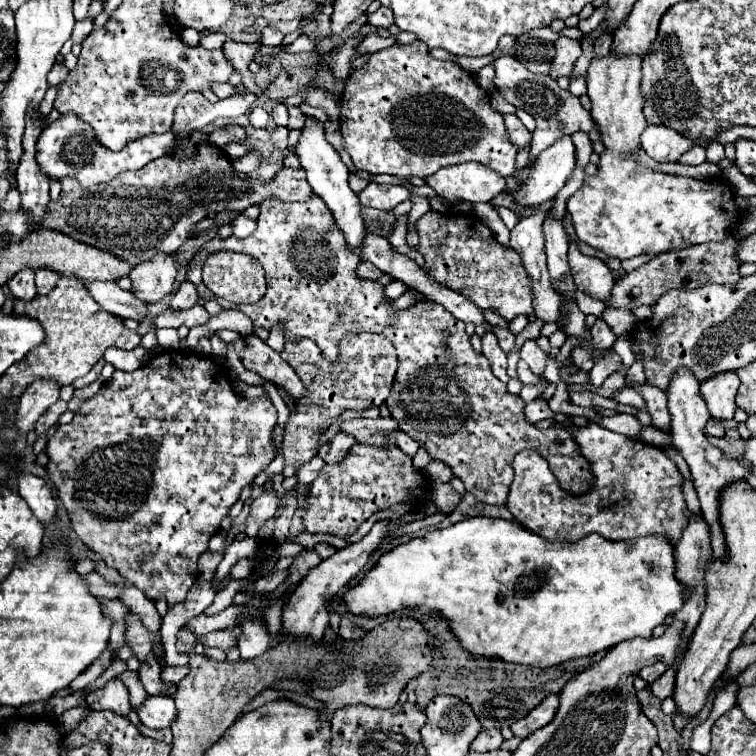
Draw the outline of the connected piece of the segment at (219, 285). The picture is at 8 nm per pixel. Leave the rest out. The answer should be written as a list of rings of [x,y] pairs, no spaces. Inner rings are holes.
[[[216,251],[210,253],[208,259],[204,261],[202,267],[202,279],[204,285],[216,295],[222,297],[230,303],[256,303],[264,297],[266,291],[266,279],[264,279],[264,267],[260,267],[260,263],[256,259],[252,259],[250,255],[244,253],[236,253],[236,251]]]

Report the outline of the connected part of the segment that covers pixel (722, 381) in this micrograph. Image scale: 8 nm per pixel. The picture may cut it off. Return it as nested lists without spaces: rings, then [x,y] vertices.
[[[720,373],[700,385],[700,391],[704,391],[704,401],[714,419],[732,419],[736,405],[734,397],[738,391],[740,379],[736,373]]]

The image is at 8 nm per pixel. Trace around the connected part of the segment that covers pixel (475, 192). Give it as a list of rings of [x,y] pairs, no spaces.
[[[462,163],[436,171],[426,179],[426,185],[448,203],[488,203],[502,193],[506,179],[488,167],[480,167],[480,163]]]

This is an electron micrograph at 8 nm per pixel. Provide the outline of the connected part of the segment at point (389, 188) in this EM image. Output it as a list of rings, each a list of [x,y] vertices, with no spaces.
[[[368,183],[368,187],[358,193],[358,199],[364,207],[374,207],[382,211],[394,209],[408,197],[410,193],[402,185],[378,185],[378,183]]]

